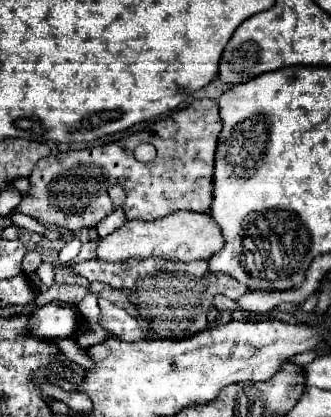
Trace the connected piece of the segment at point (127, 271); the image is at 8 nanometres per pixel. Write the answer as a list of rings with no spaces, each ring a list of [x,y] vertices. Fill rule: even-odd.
[[[151,257],[145,261],[121,261],[121,263],[105,263],[105,261],[81,261],[71,263],[73,273],[89,279],[89,281],[103,281],[111,287],[127,287],[131,289],[131,303],[137,305],[143,311],[159,309],[159,337],[169,339],[183,339],[191,337],[207,327],[207,311],[211,307],[211,297],[215,293],[223,293],[229,299],[237,299],[239,295],[247,293],[247,287],[237,283],[229,275],[217,275],[207,271],[207,261],[191,261],[191,263],[177,263],[169,259]],[[173,309],[185,309],[185,311],[173,311]]]

